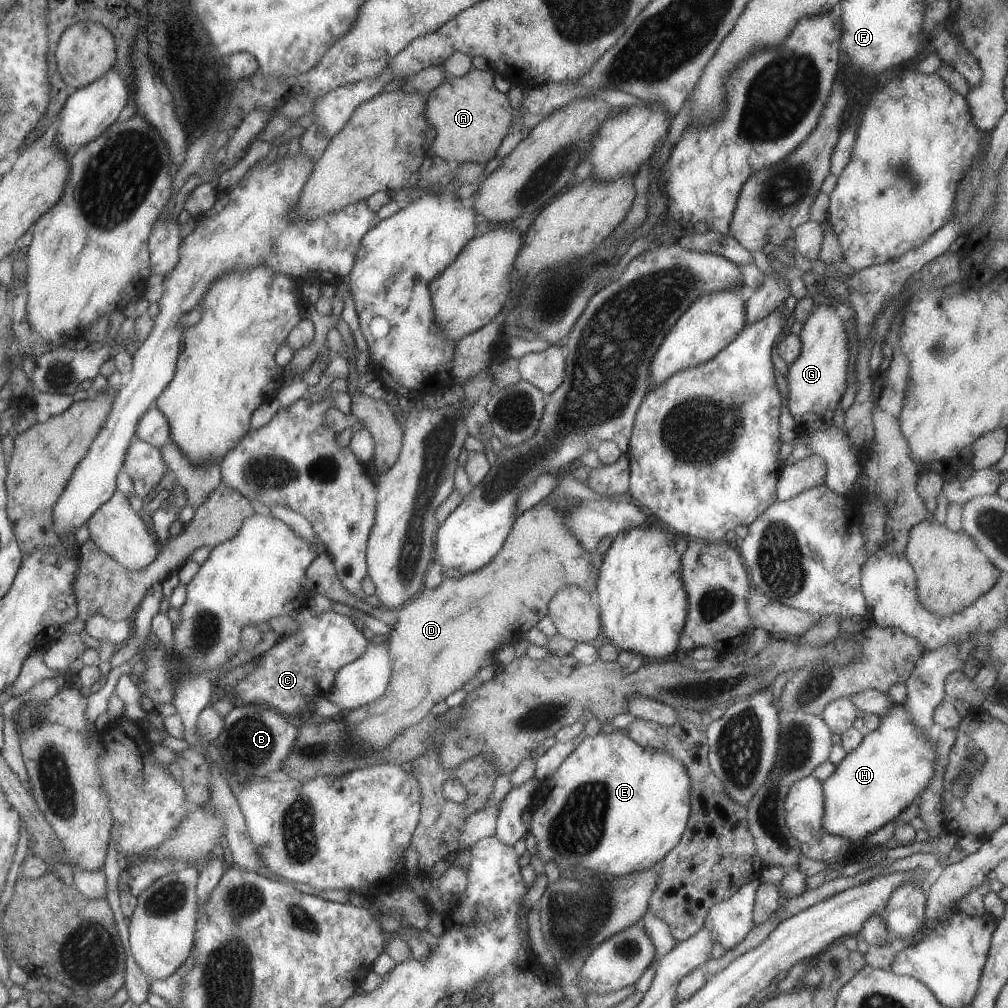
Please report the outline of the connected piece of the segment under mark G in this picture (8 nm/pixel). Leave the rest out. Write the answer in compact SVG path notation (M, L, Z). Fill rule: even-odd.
M825 305L816 306L810 317L802 324L799 356L787 366L784 376L787 382L787 410L794 420L797 436L807 436L831 422L833 412L848 384L848 336L842 324L842 316Z

